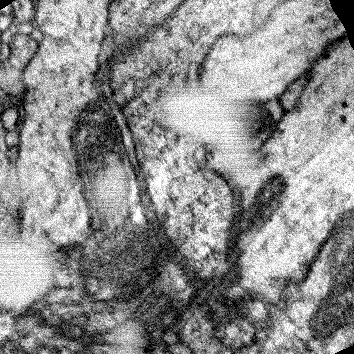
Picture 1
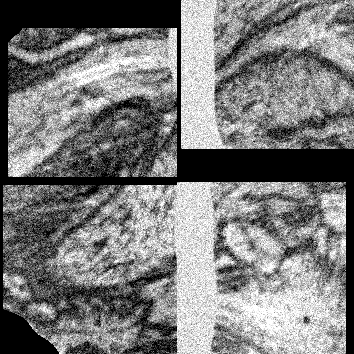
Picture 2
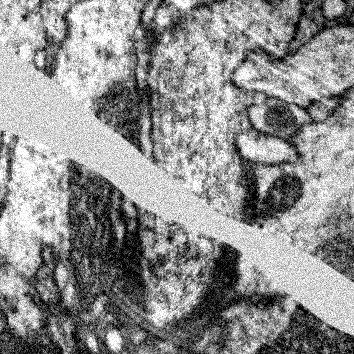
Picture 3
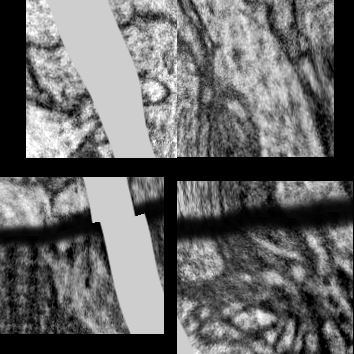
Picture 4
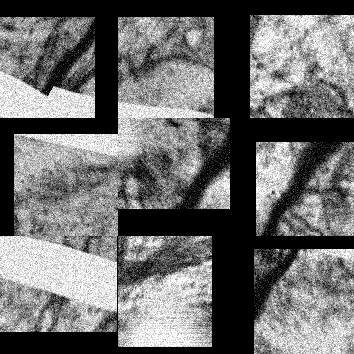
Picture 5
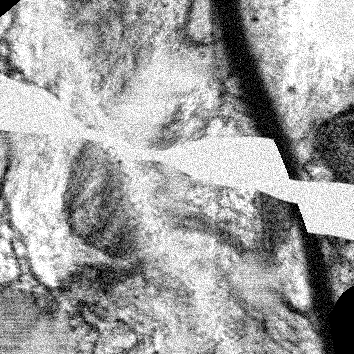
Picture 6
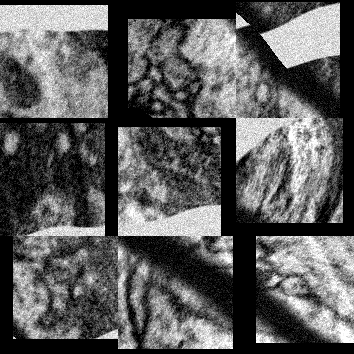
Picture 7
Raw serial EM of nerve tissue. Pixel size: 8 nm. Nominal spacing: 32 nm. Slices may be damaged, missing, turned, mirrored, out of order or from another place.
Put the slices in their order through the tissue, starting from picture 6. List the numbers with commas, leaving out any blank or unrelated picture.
6, 5, 1, 7, 3, 4, 2

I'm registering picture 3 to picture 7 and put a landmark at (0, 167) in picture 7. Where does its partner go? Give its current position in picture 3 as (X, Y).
(112, 321)

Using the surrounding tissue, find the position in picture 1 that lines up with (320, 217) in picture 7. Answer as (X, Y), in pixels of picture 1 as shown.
(232, 185)

